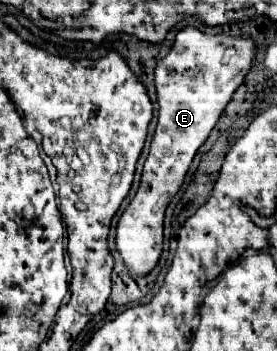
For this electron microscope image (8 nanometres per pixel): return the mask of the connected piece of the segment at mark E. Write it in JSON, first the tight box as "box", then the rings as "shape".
{"box":[117,26,255,276],"shape":[[[193,26],[183,28],[177,34],[177,40],[171,48],[171,52],[157,64],[155,68],[155,86],[157,86],[157,100],[159,100],[159,122],[157,130],[151,142],[151,152],[145,160],[143,176],[139,190],[135,198],[129,202],[129,206],[123,210],[119,224],[117,224],[117,250],[129,268],[133,276],[147,276],[155,264],[159,262],[161,248],[163,248],[163,216],[165,208],[169,206],[171,198],[177,194],[177,190],[183,184],[183,178],[187,174],[187,168],[197,154],[199,146],[207,140],[209,132],[217,124],[221,112],[225,110],[227,102],[231,100],[233,92],[241,86],[245,74],[249,72],[255,58],[255,46],[251,38],[231,38],[231,36],[209,36],[199,32]]]}

